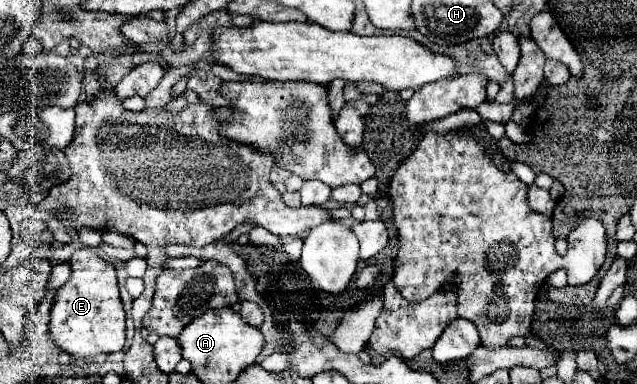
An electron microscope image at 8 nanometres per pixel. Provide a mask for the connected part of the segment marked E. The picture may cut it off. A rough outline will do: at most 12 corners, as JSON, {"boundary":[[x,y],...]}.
{"boundary":[[82,247],[48,333],[74,359],[122,351],[114,265]]}

